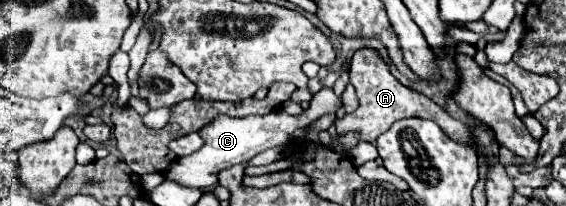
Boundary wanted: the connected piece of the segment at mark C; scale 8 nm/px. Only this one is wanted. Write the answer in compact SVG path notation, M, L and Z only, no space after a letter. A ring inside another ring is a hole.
M323 86L319 92L313 94L309 108L303 110L299 116L289 116L283 110L269 112L267 116L247 116L247 118L231 118L227 114L217 114L209 124L205 124L199 130L199 136L203 138L205 144L199 150L195 150L193 154L173 160L165 172L165 178L177 182L179 186L207 190L219 182L219 172L223 168L229 168L235 164L247 164L253 156L257 156L269 148L285 146L291 140L295 130L313 124L323 114L335 114L341 106L343 106L341 98L335 94L335 90Z

